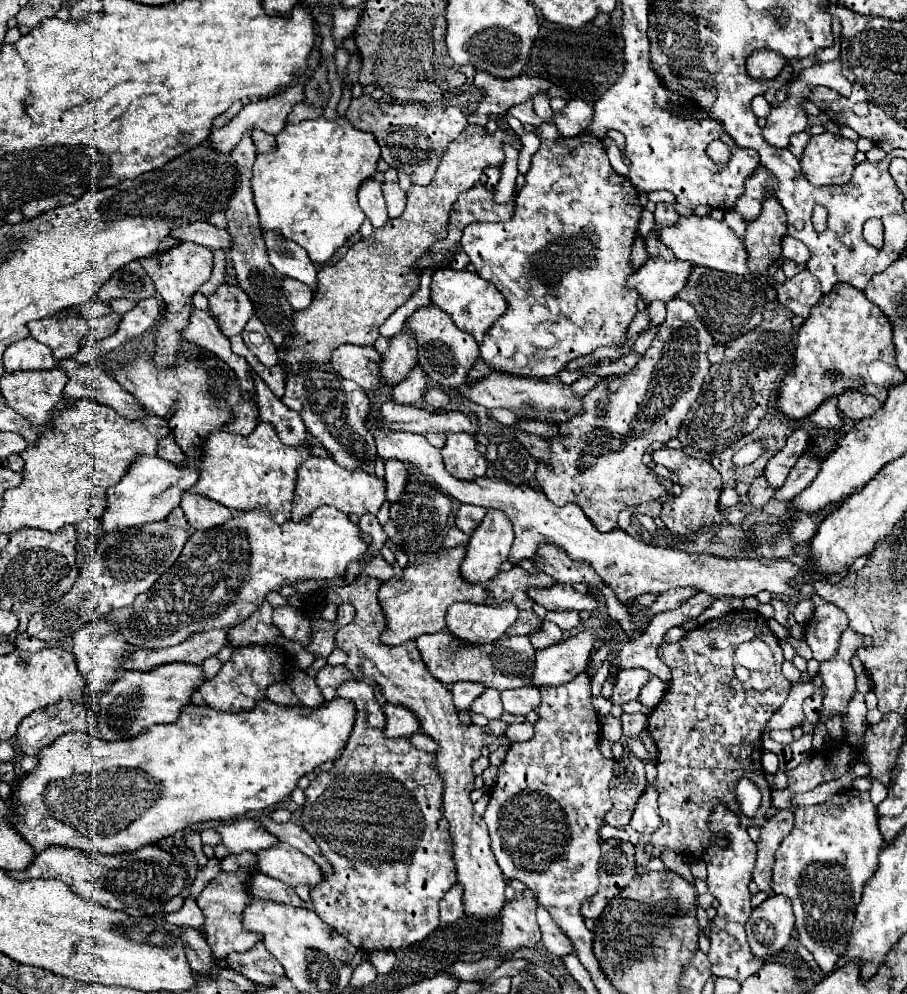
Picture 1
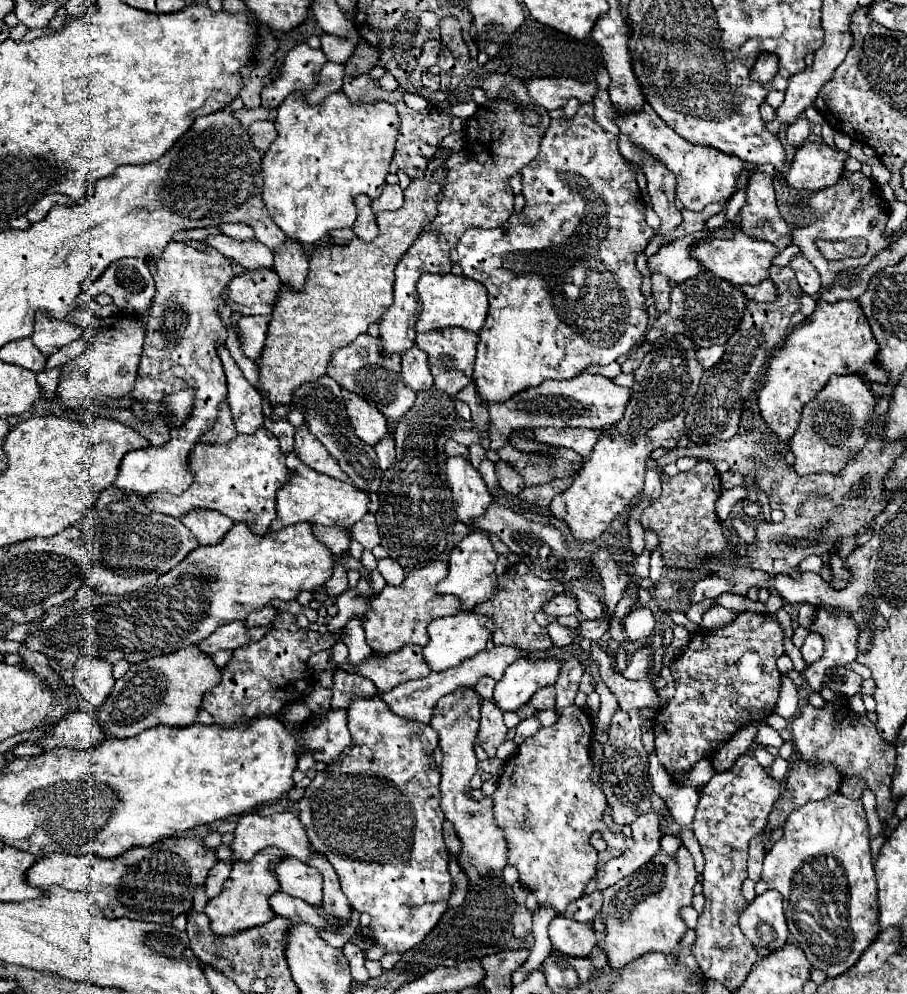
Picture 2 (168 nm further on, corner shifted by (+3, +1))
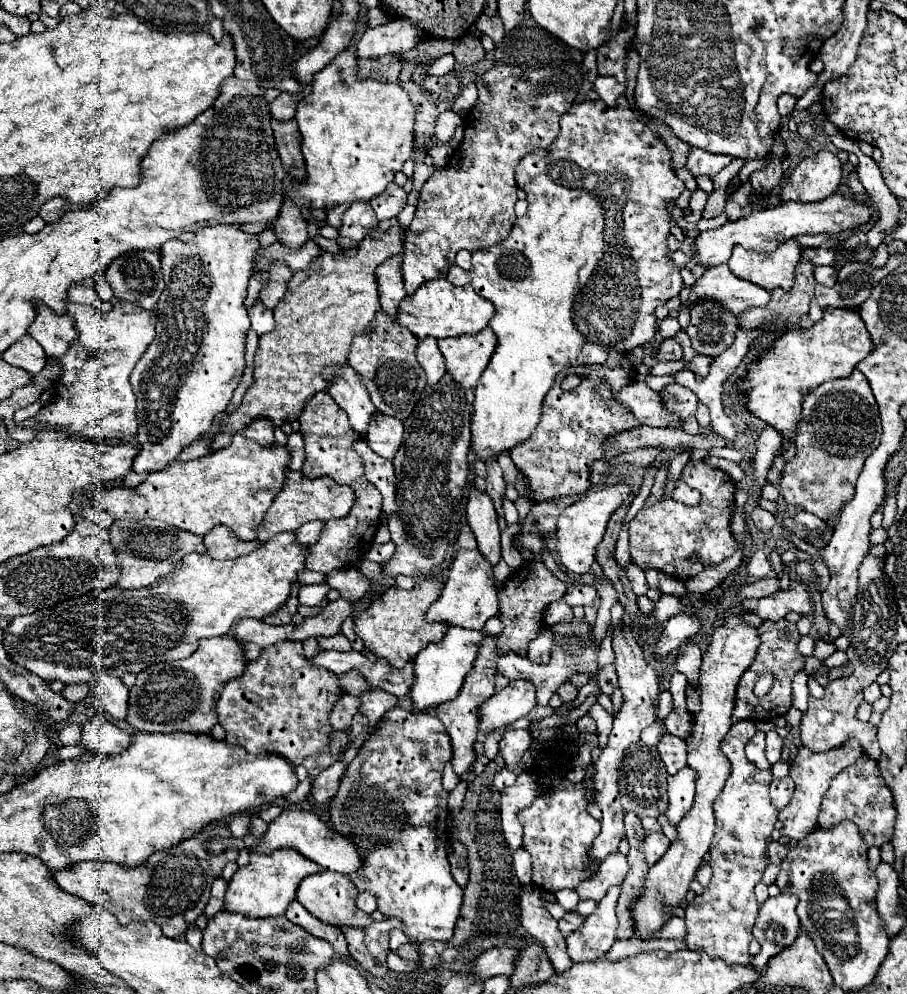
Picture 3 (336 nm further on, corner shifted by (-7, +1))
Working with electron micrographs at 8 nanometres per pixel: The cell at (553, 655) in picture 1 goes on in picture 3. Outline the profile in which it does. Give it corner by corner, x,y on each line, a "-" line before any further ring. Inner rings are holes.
511,680
501,692
495,692
477,710
479,734
503,728
517,718
523,718
535,706
535,686
529,680

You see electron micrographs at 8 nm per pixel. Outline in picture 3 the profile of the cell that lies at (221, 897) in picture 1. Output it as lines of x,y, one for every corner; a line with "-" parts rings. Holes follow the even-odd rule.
281,848
271,854
251,852
251,862
243,868
239,868
229,882
229,890
225,894
225,910
229,912
241,912
249,918
267,918
267,916
279,916
285,912
287,904
295,900
295,892
299,882
309,876
323,872
319,870
319,864
311,862
303,854
299,854
293,848

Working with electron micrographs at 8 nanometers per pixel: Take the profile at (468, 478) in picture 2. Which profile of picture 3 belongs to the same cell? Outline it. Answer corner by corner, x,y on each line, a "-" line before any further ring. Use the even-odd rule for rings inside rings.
471,488
467,502
467,522
475,534
479,552
489,564
495,566
501,560
501,530
497,526
497,514
487,492

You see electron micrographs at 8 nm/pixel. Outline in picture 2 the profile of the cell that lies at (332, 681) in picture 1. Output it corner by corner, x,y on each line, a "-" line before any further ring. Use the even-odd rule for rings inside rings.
341,668
333,670
333,684
331,684
331,708
347,708
353,696
375,696
377,688
369,678
357,676
353,672
345,672

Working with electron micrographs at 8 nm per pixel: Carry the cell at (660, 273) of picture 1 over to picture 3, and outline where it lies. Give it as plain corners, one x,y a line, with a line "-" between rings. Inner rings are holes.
833,194
821,202
809,202
809,204
785,202
785,204
767,208
767,210
755,210
755,212
751,212
751,216
739,218
735,222
727,222
721,228
701,232
695,238
695,256
703,264
717,266
731,258
731,250
735,244
739,244
747,250
755,250
755,252
771,252
779,244
783,244
795,236
803,236
803,234
815,236
821,232
837,234
843,230
857,230
859,226
863,226
867,222
871,222
871,208
859,200
843,196
843,194

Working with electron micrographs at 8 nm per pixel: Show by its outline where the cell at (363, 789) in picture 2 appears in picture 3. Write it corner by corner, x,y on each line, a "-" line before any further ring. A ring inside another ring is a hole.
395,706
393,710
387,712
387,716
381,720
379,728
365,740
365,744
361,746
357,758
347,766
343,778
341,778
341,786
337,796
331,802
331,826
337,832
343,832
345,836
349,836
353,840
353,844
357,846
361,858
363,858
363,868
353,872
349,878
353,880
353,884
357,886
359,892
375,892
377,896
377,904
379,904
379,912
385,918
399,918
405,926
405,934
413,938
415,944
421,944
425,940
439,940
439,942
449,942
453,938
453,930
459,918
459,910
463,904
463,890
457,886
457,882
451,876
451,868
449,868
449,860
447,860
447,848
449,848
449,838
447,838
447,816
449,816
449,808
447,808
447,792
441,786
441,776
443,776
443,768
445,764
451,760
453,750
451,750
451,740
449,734
443,726
441,720
437,720
437,716
429,714
429,712
407,712
399,706

